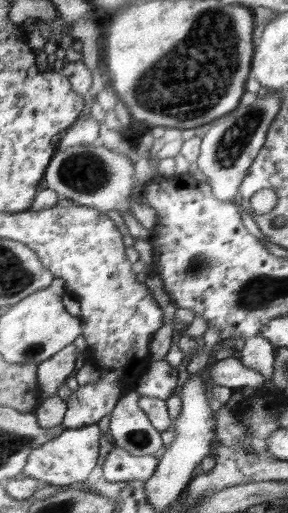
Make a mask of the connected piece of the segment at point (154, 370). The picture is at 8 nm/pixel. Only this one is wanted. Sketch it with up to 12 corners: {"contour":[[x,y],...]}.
{"contour":[[155,361],[134,391],[166,400],[175,392],[178,371]]}

